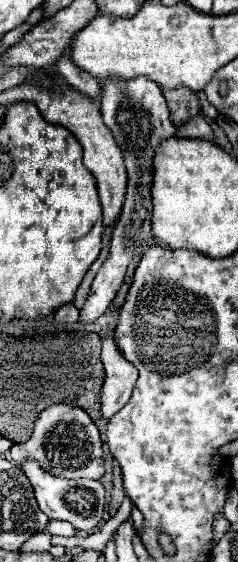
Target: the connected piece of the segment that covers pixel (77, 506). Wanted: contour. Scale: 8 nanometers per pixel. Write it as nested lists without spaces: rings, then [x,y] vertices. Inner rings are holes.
[[[24,460],[20,468],[34,488],[34,496],[40,510],[48,518],[66,520],[76,530],[82,530],[82,532],[90,532],[102,522],[106,502],[104,502],[104,486],[98,480],[66,480],[60,476],[50,476],[50,472],[46,472],[36,460]]]

